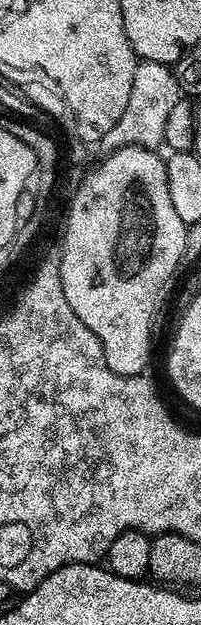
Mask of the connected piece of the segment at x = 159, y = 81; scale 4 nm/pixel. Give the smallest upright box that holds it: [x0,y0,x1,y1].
[98,62,182,153]

